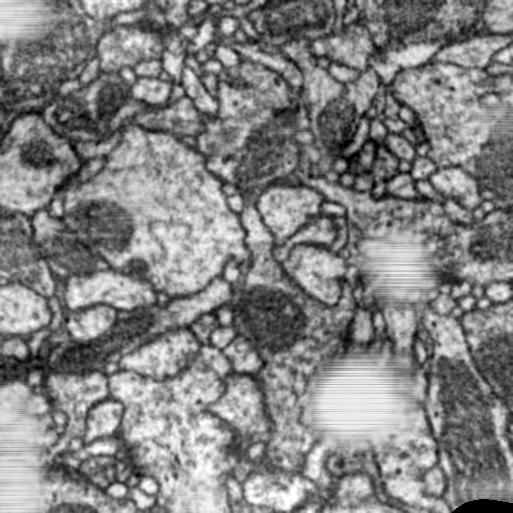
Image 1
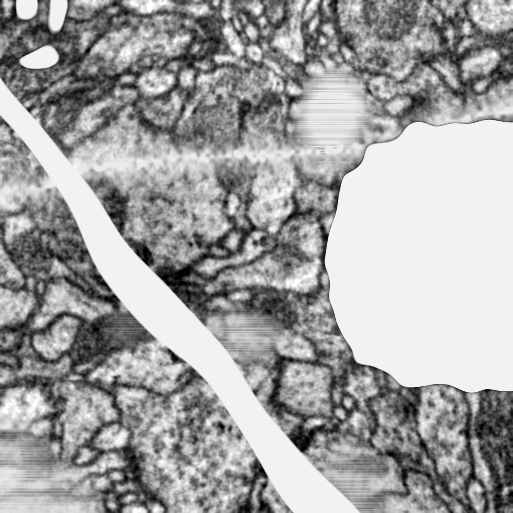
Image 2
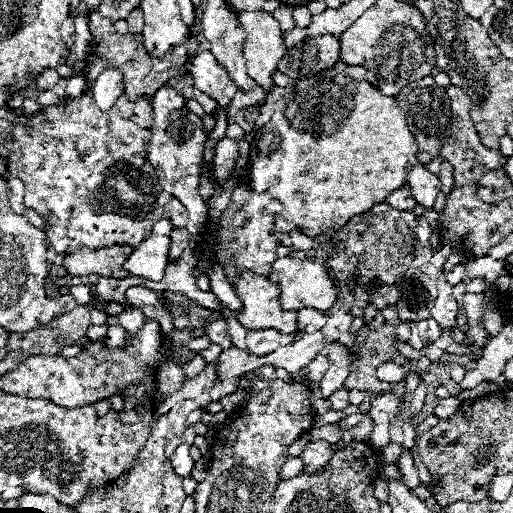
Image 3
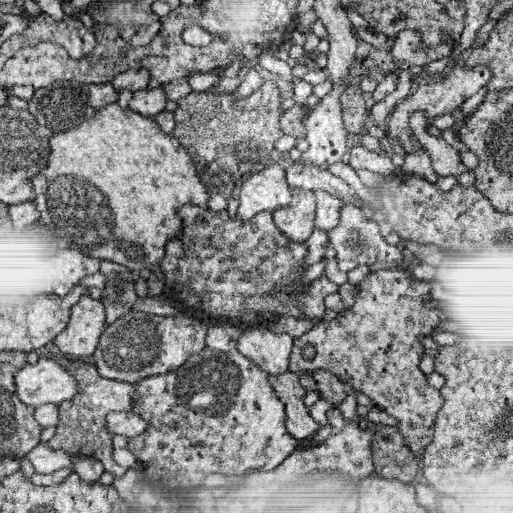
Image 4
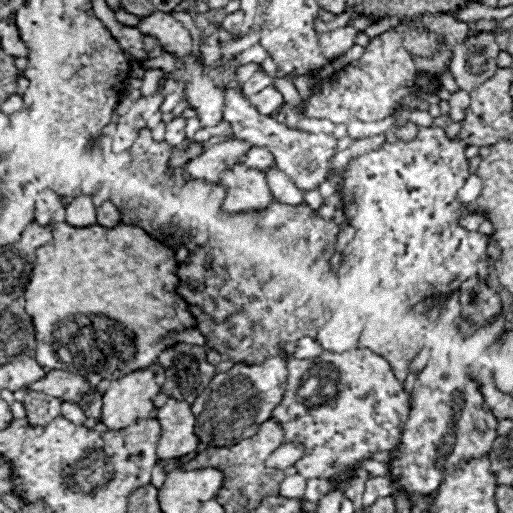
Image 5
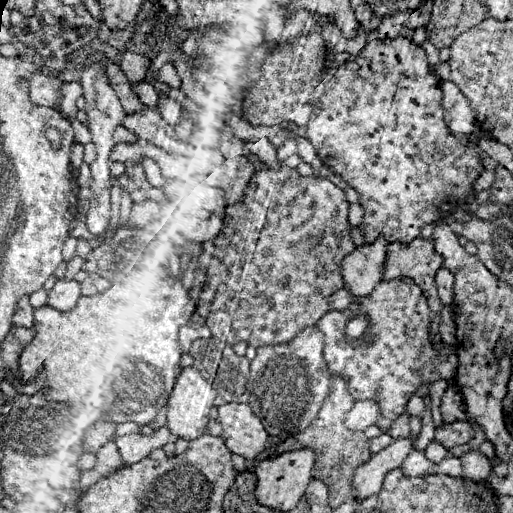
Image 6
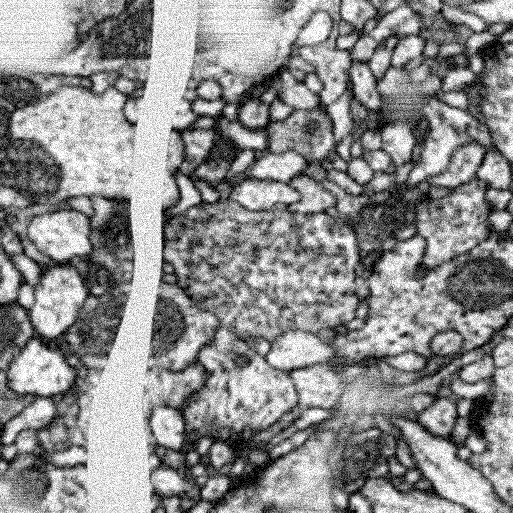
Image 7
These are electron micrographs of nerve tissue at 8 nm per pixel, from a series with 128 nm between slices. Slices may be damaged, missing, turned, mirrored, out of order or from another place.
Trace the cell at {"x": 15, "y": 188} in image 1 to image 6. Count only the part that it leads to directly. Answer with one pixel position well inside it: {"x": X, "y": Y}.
{"x": 34, "y": 438}

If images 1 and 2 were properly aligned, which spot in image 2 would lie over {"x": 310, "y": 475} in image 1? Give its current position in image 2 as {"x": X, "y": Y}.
{"x": 372, "y": 456}

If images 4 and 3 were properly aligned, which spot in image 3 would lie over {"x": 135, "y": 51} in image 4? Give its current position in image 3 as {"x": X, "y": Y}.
{"x": 473, "y": 183}

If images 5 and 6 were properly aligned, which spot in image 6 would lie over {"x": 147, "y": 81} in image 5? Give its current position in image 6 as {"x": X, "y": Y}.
{"x": 91, "y": 145}

